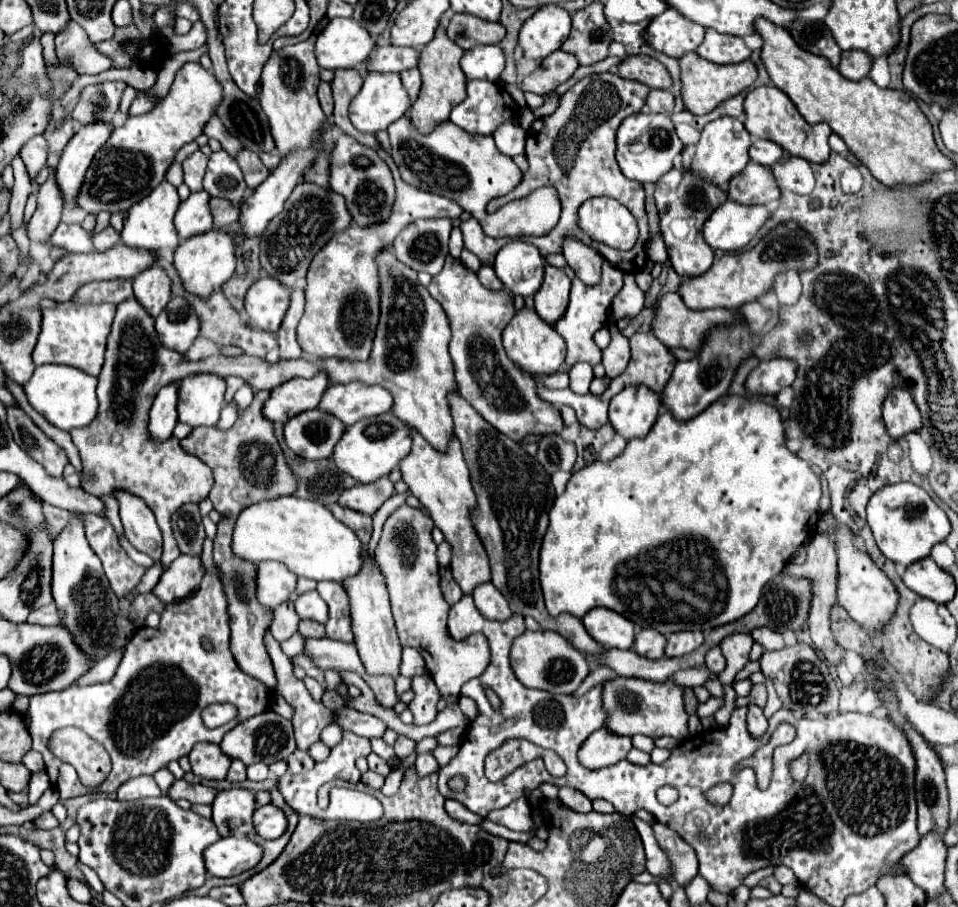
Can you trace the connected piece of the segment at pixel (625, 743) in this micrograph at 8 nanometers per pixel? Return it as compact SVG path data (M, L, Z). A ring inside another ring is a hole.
M602 728L584 740L584 744L578 750L578 762L588 770L600 770L624 760L630 748L630 738L608 736L608 732Z

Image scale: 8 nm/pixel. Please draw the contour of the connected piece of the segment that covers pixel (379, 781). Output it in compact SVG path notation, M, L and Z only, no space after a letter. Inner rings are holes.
M368 770L366 774L362 774L362 782L366 784L366 786L370 786L370 788L374 788L374 790L380 790L382 788L382 784L384 784L384 776L380 776L380 774L376 774L376 772L372 772L372 770Z

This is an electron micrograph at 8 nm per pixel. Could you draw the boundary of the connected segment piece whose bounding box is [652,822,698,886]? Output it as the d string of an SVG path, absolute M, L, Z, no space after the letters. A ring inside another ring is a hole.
M654 822L652 828L660 848L670 856L678 884L686 886L688 880L692 880L698 874L698 860L694 856L694 850L688 844L682 844L682 840L678 840L678 836L674 836L674 832L670 832L668 826Z

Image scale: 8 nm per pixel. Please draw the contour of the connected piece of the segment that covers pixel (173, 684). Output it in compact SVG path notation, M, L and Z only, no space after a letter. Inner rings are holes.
M206 574L198 592L164 608L160 628L138 628L134 632L124 648L122 662L112 680L82 688L70 686L66 690L32 696L28 708L32 718L30 736L34 750L44 756L46 772L52 786L60 792L60 800L88 794L90 788L80 782L74 766L60 762L48 750L48 740L58 728L76 726L108 750L112 758L112 772L98 792L112 794L126 780L142 774L154 774L168 762L186 756L198 742L220 744L222 736L236 724L264 712L270 702L270 690L260 680L244 674L238 668L228 642L230 628L226 596L218 576ZM204 636L212 640L212 652L202 648L200 640ZM212 702L234 704L238 708L238 718L214 730L206 728L202 724L200 712Z

